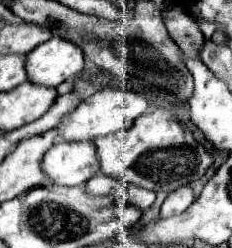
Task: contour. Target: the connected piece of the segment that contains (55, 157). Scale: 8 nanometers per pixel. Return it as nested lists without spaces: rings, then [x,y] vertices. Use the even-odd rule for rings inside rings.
[[[56,143],[42,157],[42,171],[52,185],[84,185],[98,171],[96,147],[86,143]]]

